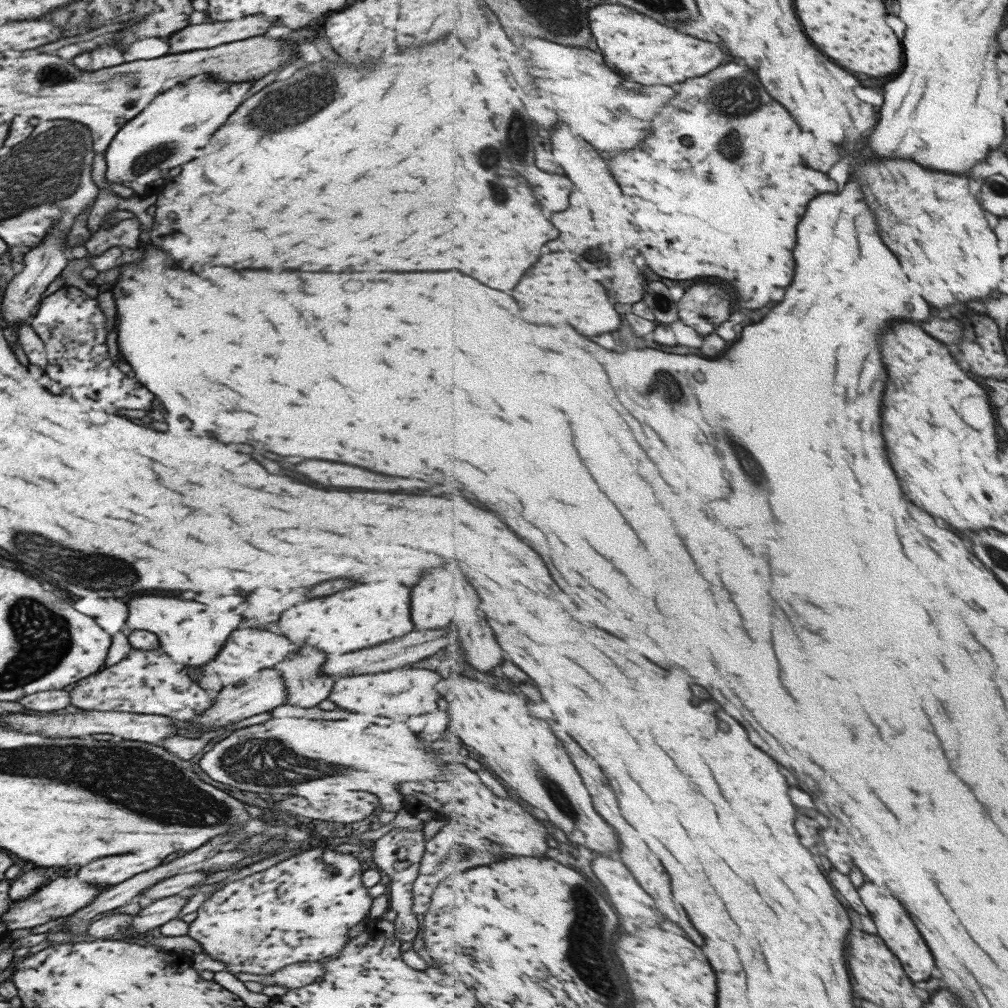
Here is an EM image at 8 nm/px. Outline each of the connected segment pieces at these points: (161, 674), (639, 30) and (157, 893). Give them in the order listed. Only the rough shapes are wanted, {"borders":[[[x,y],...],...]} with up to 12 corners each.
{"borders":[[[159,649],[77,680],[70,706],[193,720],[214,698]],[[621,6],[591,10],[609,66],[673,86],[727,58],[713,42]],[[202,869],[165,877],[136,900],[146,902],[180,895],[203,882]]]}

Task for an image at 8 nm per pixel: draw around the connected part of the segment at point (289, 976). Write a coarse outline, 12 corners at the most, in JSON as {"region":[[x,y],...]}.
{"region":[[318,961],[289,964],[273,974],[235,974],[242,983],[288,990],[323,975]]}

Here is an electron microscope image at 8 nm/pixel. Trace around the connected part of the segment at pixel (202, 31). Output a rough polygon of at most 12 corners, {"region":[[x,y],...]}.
{"region":[[273,18],[187,25],[166,40],[171,53],[262,36]]}

